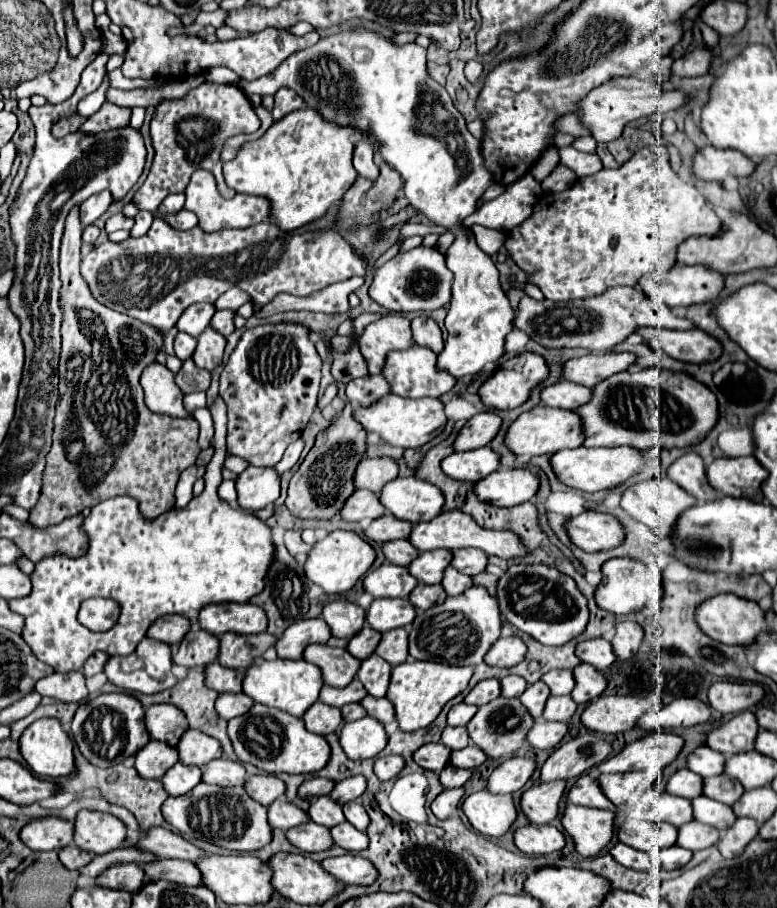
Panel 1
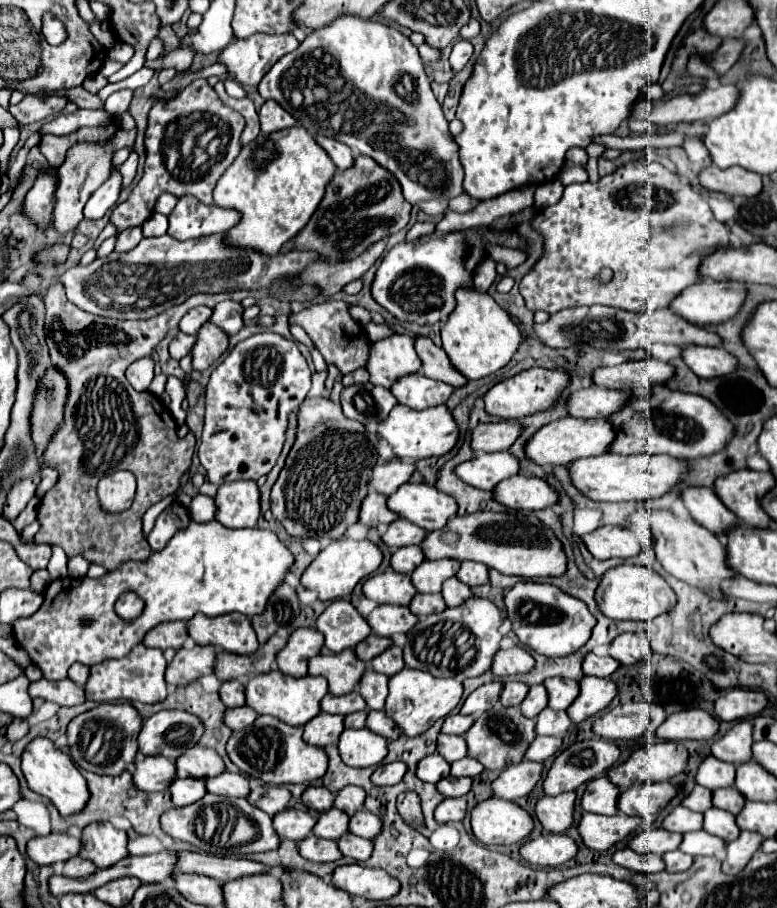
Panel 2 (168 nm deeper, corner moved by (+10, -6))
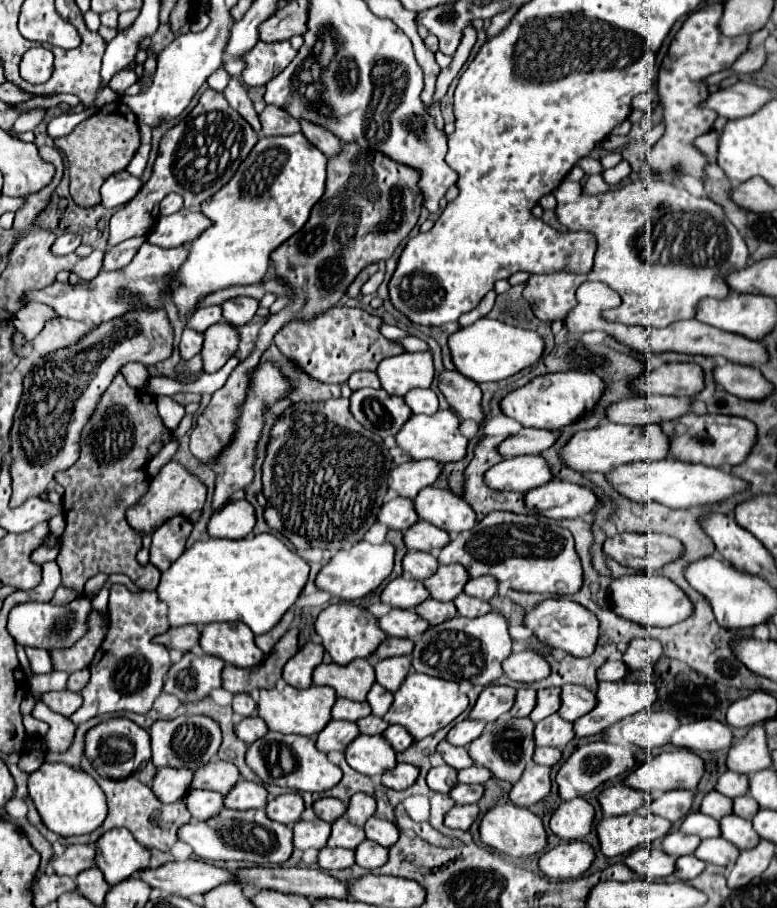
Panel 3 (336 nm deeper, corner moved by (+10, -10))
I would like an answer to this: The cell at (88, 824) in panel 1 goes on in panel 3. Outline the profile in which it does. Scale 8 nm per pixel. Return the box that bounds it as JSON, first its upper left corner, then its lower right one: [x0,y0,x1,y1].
[95,828,149,886]

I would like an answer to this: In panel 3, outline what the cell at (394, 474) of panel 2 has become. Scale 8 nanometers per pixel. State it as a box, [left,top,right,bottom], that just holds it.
[389,460,441,498]

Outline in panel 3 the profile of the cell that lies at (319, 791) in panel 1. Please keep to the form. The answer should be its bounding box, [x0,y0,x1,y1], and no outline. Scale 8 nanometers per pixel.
[313,798,347,822]

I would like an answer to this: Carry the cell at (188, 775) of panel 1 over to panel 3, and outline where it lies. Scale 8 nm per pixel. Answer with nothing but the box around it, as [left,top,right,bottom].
[183,790,223,820]

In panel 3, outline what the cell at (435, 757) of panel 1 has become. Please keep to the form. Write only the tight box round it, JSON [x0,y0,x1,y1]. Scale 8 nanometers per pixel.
[427,764,457,794]

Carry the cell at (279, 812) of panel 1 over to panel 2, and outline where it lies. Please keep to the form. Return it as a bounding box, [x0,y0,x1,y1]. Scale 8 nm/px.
[273,810,315,840]

